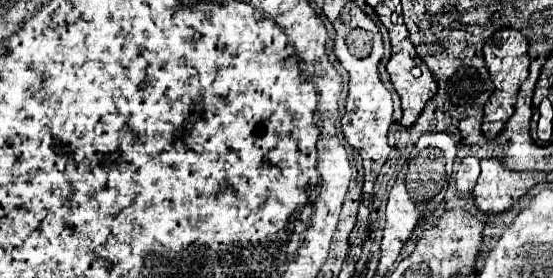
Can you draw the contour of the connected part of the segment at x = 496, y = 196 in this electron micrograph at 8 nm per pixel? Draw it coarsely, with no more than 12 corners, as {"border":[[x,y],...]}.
{"border":[[482,161],[476,209],[500,215],[532,189],[532,171]]}

